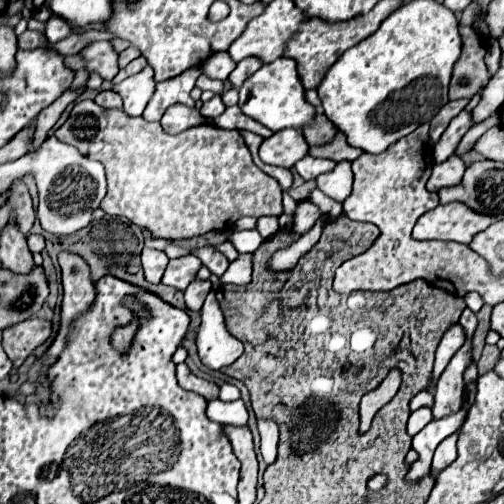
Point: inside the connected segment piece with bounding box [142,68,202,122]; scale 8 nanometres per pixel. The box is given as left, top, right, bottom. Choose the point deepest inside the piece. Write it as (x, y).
(176, 90)

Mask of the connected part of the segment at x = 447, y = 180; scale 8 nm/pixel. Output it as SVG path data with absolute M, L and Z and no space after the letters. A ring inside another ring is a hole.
M452 154L446 162L434 164L432 176L430 176L426 186L428 186L430 192L438 192L440 188L446 188L446 186L456 186L462 180L464 170L466 170L464 160L456 154Z

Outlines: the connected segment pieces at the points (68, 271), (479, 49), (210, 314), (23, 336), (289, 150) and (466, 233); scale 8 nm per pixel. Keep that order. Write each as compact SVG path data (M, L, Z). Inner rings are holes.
M60 252L58 256L60 268L62 268L62 288L64 288L64 298L62 298L62 306L60 306L60 328L56 338L52 340L50 348L46 350L46 356L50 358L58 358L60 352L64 350L64 342L68 338L70 332L70 322L86 312L94 298L94 284L90 278L90 268L86 266L86 262L72 252Z
M460 26L462 54L454 64L450 80L450 100L472 98L488 82L488 70L484 64L486 44L472 32L472 26Z
M214 292L208 294L202 306L202 324L196 336L196 346L202 364L206 364L212 370L230 366L244 350L242 342L228 332L224 312Z
M28 318L4 328L4 350L14 362L14 368L18 368L26 360L26 356L30 356L34 348L50 336L50 332L50 322L42 318Z
M278 130L270 138L266 138L260 146L260 158L266 164L292 168L300 158L308 154L310 146L300 130Z
M452 202L422 214L412 236L416 240L454 240L468 245L476 232L486 230L488 226L490 214L480 214L462 202Z

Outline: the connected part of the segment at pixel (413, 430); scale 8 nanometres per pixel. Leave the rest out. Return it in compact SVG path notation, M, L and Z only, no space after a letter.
M418 408L418 410L414 410L414 412L410 414L410 418L408 418L408 434L410 434L410 436L418 434L420 428L424 428L430 420L432 420L430 408Z

